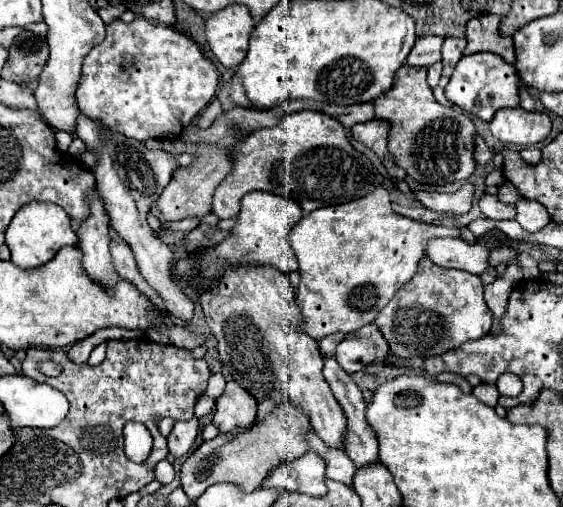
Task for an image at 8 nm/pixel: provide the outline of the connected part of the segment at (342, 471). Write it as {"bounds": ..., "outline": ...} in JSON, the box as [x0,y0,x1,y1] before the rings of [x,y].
{"bounds":[304,433,356,487],"outline":[[[306,433],[304,435],[310,443],[310,447],[314,451],[318,451],[324,459],[326,459],[326,477],[328,479],[334,479],[334,481],[340,481],[348,487],[352,487],[352,479],[354,479],[354,473],[356,473],[356,467],[354,463],[350,461],[350,457],[346,455],[346,451],[338,451],[338,449],[328,449],[322,439],[316,435],[316,433]]]}

